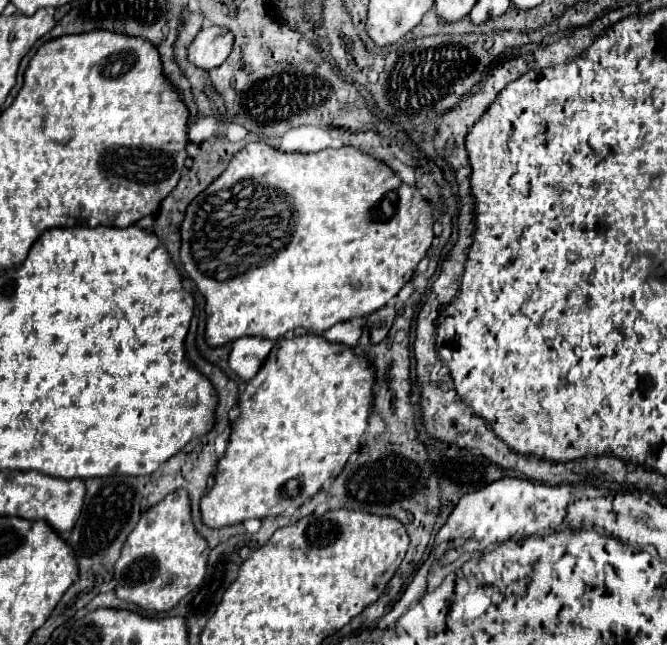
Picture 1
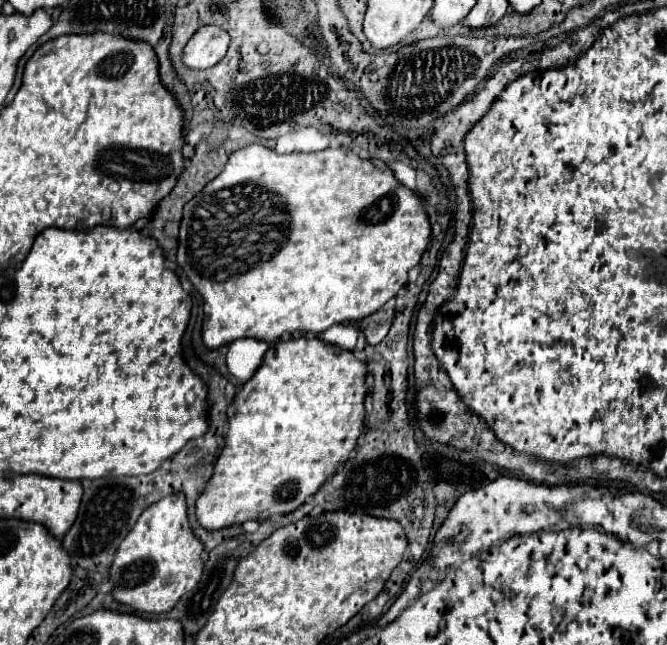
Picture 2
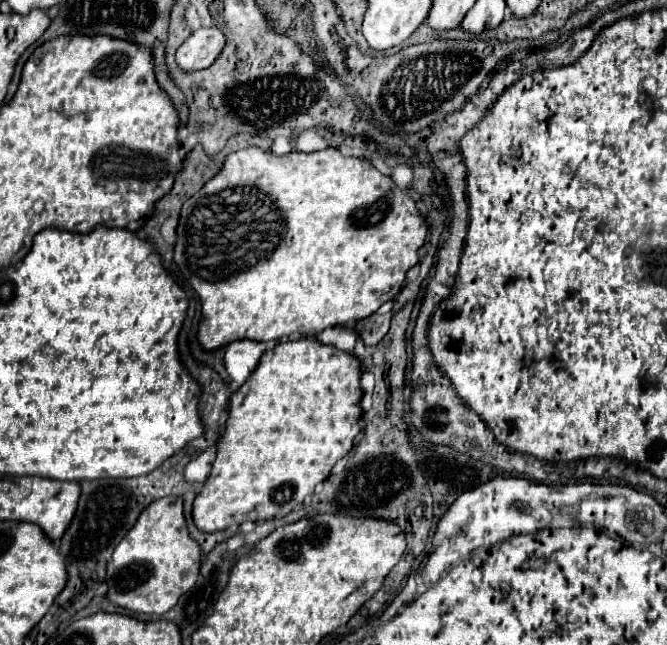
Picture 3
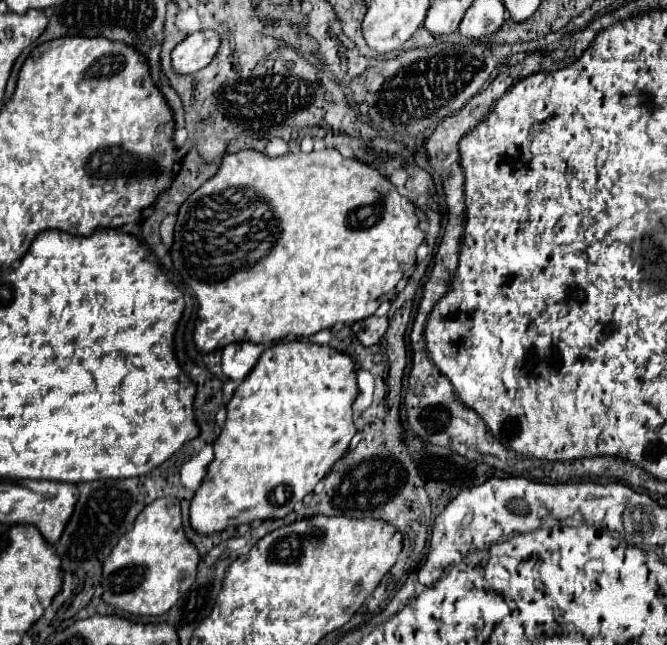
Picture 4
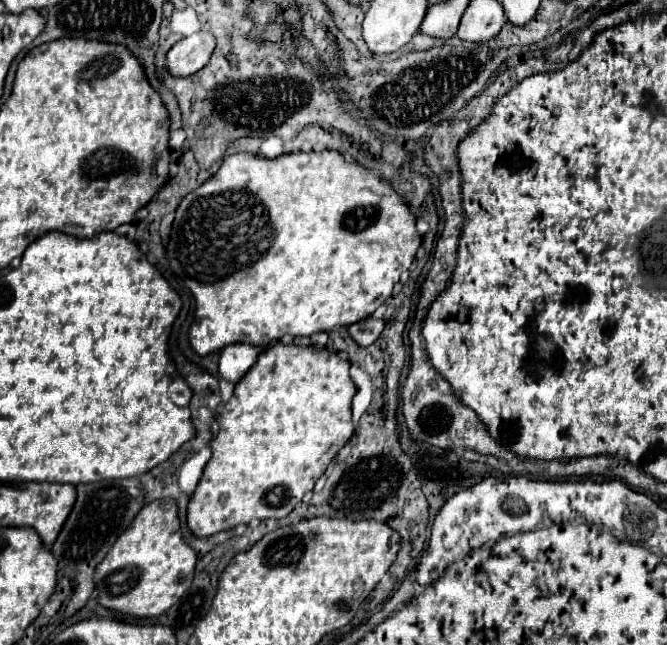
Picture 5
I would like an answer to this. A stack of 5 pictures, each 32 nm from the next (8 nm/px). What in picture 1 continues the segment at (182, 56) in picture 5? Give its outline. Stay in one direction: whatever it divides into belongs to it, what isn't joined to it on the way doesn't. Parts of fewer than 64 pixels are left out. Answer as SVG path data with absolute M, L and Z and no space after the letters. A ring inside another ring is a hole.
M204 26L188 46L188 62L196 68L220 66L232 48L232 34L222 26Z

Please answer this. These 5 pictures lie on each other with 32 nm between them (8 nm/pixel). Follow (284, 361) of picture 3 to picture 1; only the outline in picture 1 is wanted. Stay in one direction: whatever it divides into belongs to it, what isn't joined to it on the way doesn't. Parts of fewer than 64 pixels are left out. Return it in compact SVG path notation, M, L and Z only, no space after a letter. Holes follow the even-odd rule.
M306 334L306 336L298 336L296 340L278 340L274 344L274 348L270 350L268 358L264 360L262 368L258 370L258 374L246 382L244 390L238 396L238 408L240 408L240 416L232 422L232 432L228 438L228 446L224 456L218 460L216 464L216 472L214 472L214 484L208 490L208 494L204 494L204 498L200 500L200 518L208 528L222 528L222 526L232 526L232 524L240 524L244 520L250 518L258 518L264 520L268 516L278 516L284 514L288 508L300 508L310 496L314 496L320 486L342 472L344 464L348 462L350 454L358 450L360 446L360 436L366 432L368 426L368 406L372 402L372 390L374 390L374 374L370 372L370 362L366 358L360 358L358 354L354 354L352 348L346 348L342 344L334 344L324 340L322 336L316 334Z

